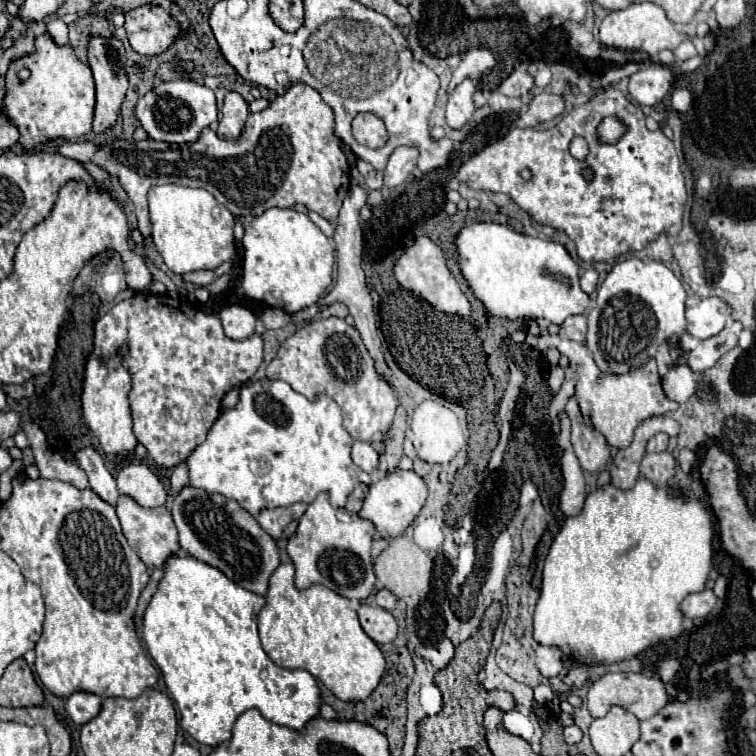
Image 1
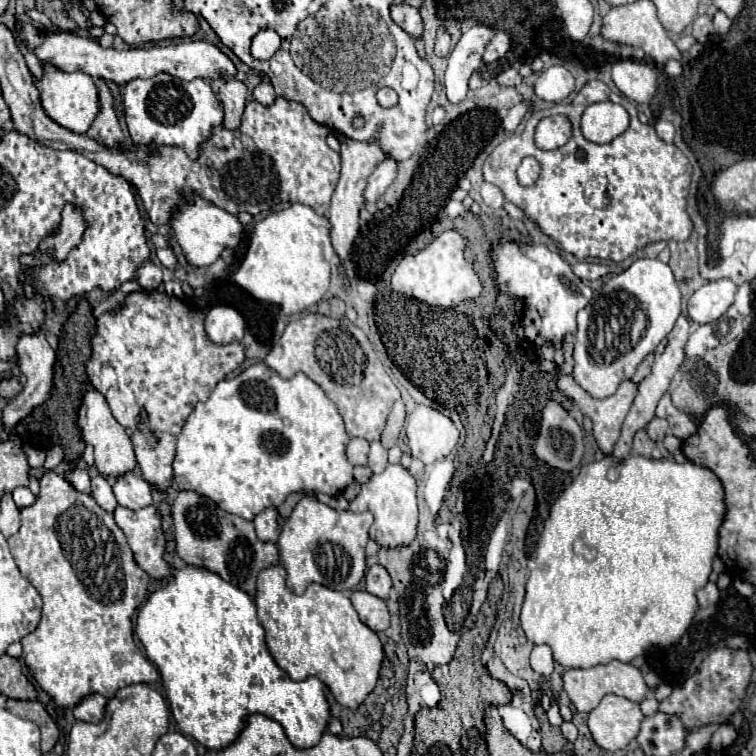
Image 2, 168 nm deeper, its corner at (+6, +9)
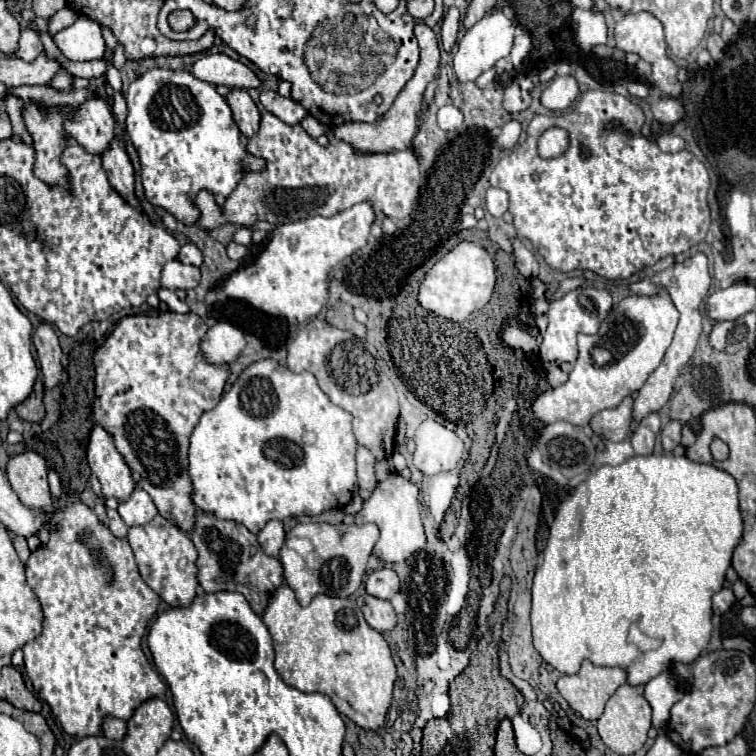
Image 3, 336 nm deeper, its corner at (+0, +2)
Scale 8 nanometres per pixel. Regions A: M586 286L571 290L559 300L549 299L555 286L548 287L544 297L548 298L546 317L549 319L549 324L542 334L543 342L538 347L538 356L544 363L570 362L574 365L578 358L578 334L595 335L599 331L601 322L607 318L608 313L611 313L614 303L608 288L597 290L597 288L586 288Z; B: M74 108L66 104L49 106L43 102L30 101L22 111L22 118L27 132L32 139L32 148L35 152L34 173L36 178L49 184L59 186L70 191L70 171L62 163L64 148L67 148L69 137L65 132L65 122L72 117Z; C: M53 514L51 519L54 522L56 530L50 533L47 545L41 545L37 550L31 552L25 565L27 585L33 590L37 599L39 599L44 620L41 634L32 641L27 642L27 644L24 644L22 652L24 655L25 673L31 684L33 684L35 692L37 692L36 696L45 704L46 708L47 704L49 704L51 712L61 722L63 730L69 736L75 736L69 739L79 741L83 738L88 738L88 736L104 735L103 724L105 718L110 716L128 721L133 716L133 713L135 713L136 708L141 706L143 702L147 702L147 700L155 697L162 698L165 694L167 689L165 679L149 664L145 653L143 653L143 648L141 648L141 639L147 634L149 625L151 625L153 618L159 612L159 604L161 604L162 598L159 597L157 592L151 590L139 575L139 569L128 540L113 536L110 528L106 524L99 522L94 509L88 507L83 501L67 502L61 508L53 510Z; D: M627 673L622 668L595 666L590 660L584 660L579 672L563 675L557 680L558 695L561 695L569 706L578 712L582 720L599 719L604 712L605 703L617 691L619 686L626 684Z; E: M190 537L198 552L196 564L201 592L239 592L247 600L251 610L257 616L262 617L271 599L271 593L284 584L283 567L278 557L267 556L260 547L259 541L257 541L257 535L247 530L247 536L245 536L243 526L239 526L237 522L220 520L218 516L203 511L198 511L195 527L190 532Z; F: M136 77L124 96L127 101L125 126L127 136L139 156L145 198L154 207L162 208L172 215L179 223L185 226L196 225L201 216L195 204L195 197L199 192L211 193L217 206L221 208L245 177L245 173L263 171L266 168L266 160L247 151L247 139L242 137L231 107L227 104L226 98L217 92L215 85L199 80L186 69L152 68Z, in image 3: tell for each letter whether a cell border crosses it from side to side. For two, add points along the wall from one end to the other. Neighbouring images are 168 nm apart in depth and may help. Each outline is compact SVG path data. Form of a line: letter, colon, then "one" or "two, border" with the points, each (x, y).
A: one
B: one
C: one
D: one
E: one
F: one

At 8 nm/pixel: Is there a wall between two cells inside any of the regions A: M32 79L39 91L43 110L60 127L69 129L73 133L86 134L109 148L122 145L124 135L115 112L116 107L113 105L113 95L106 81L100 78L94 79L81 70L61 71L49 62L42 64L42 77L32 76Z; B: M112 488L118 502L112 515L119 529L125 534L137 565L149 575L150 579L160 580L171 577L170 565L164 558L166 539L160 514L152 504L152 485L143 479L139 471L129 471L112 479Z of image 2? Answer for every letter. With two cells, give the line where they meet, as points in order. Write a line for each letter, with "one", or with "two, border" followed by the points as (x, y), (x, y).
A: two, border (96, 79), (98, 110), (86, 133)
B: two, border (118, 504), (134, 510), (151, 504)

